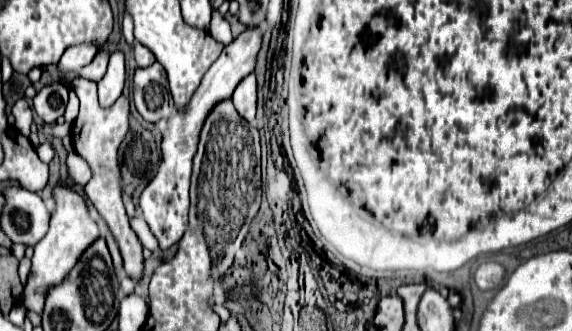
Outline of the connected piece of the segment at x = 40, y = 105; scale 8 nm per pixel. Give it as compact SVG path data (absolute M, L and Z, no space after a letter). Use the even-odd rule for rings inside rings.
M50 83L42 87L34 97L34 111L44 123L56 123L64 115L68 103L68 89L64 83Z

